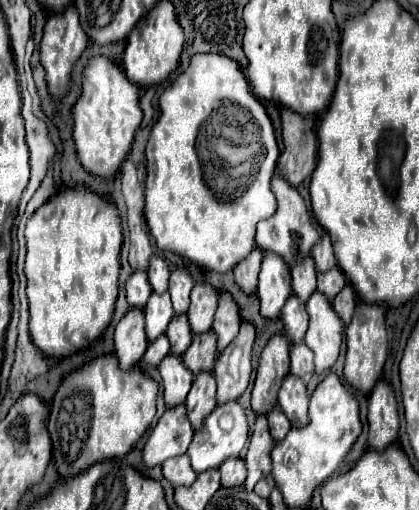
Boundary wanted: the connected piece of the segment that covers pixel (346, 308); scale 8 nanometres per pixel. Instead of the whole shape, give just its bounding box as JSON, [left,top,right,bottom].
[332,284,356,324]

